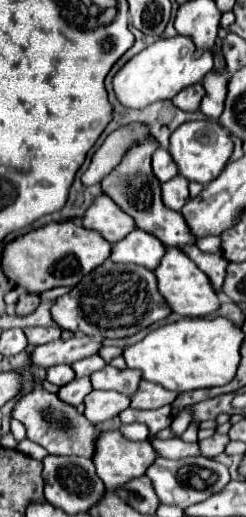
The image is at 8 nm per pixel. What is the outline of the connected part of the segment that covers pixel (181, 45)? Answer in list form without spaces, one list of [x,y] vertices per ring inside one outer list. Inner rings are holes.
[[[178,34],[174,38],[160,38],[124,64],[124,68],[114,76],[114,92],[128,108],[144,108],[158,100],[172,100],[180,110],[196,112],[204,96],[204,86],[200,82],[214,68],[212,56],[212,52],[196,54],[196,44],[186,36]]]

